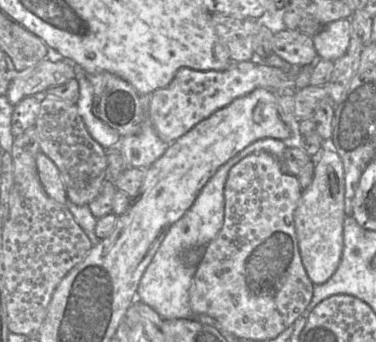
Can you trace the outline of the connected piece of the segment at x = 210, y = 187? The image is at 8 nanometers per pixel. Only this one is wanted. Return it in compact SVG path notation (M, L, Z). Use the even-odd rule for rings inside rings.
M271 138L257 140L228 160L216 171L199 192L190 208L168 230L155 256L141 277L136 301L150 306L163 320L192 320L194 312L189 305L189 289L197 267L192 267L185 263L185 253L192 248L205 248L221 230L224 223L224 188L230 169L244 157L264 151L277 160L282 173L291 175L284 159L287 143L294 142L284 142Z

